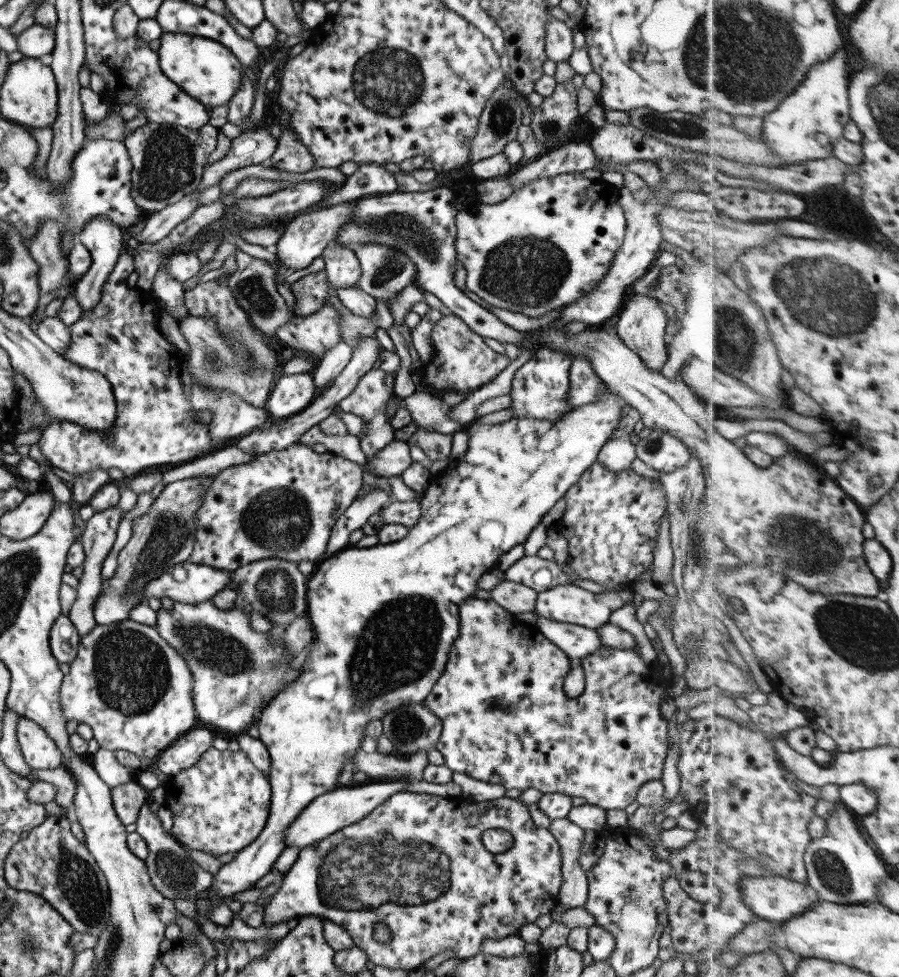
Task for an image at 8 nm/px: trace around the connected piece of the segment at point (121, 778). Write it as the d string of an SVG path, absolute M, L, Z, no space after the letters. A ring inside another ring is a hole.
M100 747L90 757L90 763L100 775L100 778L111 788L126 784L134 779L131 769L118 763L112 751Z

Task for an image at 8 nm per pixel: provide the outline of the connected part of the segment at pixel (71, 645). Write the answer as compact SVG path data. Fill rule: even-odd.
M61 614L50 630L49 643L54 658L59 663L70 664L78 652L80 640L68 615Z

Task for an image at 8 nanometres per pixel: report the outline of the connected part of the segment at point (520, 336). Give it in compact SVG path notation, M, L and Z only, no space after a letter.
M440 186L425 192L396 191L385 195L366 196L355 201L352 218L337 232L332 243L339 242L352 251L359 244L369 242L401 250L416 267L413 282L422 291L430 292L439 298L440 302L449 308L450 314L459 316L476 334L498 340L503 345L512 343L518 348L534 346L527 340L528 332L506 325L492 311L472 301L464 291L454 285L457 227L453 204L452 190Z

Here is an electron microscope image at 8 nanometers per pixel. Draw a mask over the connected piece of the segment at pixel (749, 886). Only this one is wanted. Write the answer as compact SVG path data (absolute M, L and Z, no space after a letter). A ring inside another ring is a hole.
M748 876L741 886L747 905L761 919L781 923L799 914L804 914L812 906L819 903L822 898L820 893L809 882L798 882L784 876L755 877Z

